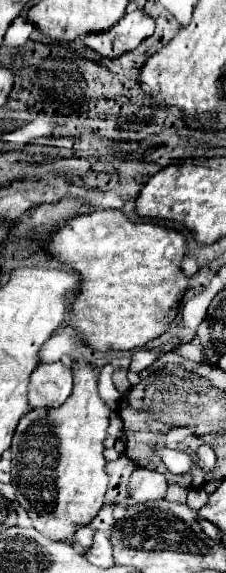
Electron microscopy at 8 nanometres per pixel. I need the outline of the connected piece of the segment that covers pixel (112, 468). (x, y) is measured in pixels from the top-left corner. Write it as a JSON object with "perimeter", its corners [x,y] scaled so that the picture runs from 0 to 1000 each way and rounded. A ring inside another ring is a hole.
{"perimeter":[[[540,794],[531,801],[469,808],[469,825],[482,831],[478,860],[469,871],[504,874],[504,878],[549,878],[558,874],[558,846],[566,846],[566,832],[593,822],[593,808],[575,808],[575,801],[558,794]]]}

